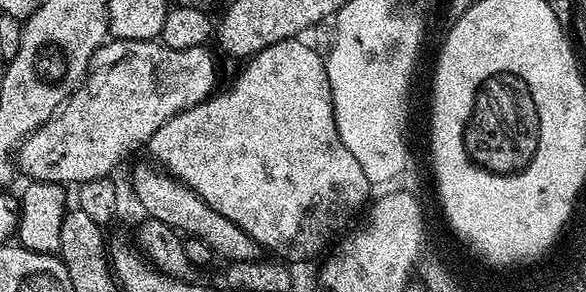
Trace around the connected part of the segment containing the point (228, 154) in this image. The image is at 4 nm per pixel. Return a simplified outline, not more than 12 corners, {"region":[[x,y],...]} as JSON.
{"region":[[299,37],[147,153],[288,264],[369,201]]}

